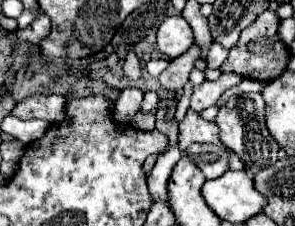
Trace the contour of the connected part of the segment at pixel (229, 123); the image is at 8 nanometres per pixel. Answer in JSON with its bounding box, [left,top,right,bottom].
[216,92,278,174]

